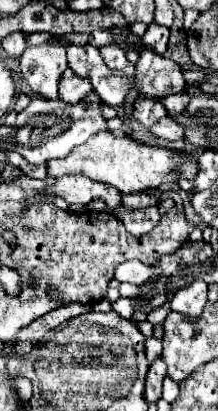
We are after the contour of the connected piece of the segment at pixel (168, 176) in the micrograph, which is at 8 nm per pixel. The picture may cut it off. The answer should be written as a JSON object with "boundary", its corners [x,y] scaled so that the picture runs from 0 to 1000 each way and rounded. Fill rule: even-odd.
{"boundary":[[[477,314],[468,324],[440,324],[394,343],[385,353],[330,363],[294,387],[239,387],[220,397],[220,421],[229,431],[284,431],[284,426],[349,426],[349,421],[394,421],[413,436],[495,445],[532,455],[560,470],[670,470],[679,460],[725,460],[752,445],[807,445],[826,436],[899,436],[917,416],[917,401],[899,382],[761,363],[761,358],[716,358],[716,353],[670,353],[587,333],[532,333],[514,319]],[[826,382],[835,397],[807,406],[798,387]]]}

